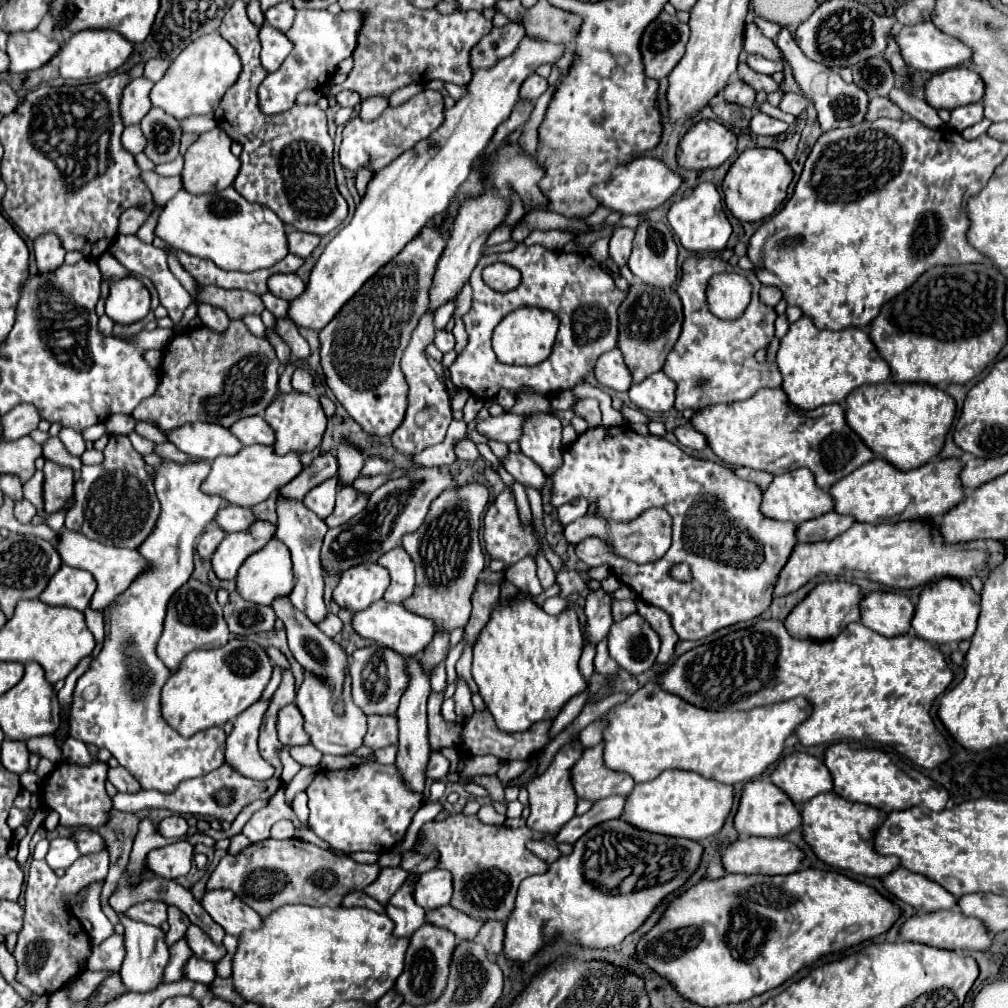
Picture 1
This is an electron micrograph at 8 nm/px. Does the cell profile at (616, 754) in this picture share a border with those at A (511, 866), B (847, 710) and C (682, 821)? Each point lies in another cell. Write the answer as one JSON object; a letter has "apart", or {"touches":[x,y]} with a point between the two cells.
{"A":"apart","B":{"touches":[706,708]},"C":{"touches":[686,770]}}

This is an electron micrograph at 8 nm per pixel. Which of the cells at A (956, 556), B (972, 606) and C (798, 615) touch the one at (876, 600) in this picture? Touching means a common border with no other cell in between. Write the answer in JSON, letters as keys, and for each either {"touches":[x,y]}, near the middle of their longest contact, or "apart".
{"A":{"touches":[895,590]},"B":{"touches":[913,615]},"C":{"touches":[860,607]}}

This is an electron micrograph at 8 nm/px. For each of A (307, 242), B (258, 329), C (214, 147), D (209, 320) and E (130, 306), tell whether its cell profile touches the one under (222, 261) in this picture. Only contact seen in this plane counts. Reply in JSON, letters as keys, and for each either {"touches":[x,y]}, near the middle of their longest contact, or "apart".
{"A":{"touches":[286,239]},"B":"apart","C":{"touches":[206,192]},"D":"apart","E":"apart"}

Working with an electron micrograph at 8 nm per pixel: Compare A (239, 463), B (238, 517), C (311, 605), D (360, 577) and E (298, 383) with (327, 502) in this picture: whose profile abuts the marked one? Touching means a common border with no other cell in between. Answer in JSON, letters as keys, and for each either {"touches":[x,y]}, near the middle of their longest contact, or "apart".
{"A":"apart","B":"apart","C":{"touches":[312,510]},"D":"apart","E":"apart"}

